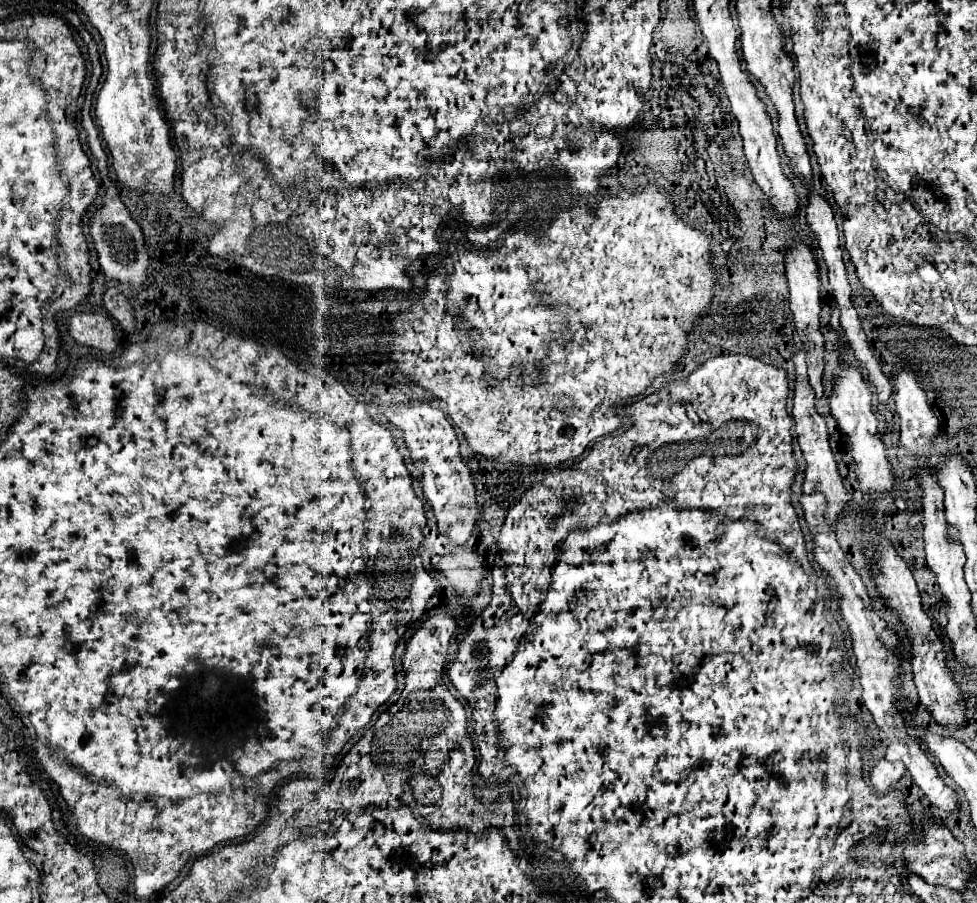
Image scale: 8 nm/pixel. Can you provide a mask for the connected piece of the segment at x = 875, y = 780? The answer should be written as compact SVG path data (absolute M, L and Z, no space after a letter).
M876 761L876 765L870 771L870 781L876 787L876 791L886 793L890 791L906 773L904 765L892 765L888 761Z

